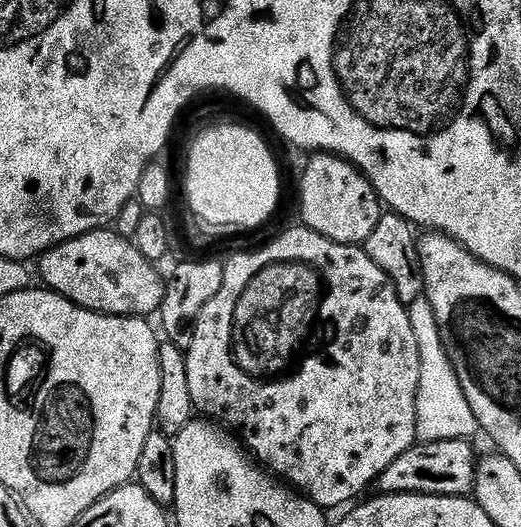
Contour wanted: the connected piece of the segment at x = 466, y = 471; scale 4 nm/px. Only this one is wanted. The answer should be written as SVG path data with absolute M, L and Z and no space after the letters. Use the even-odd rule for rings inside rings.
M469 440L465 441L427 441L415 444L413 449L404 451L388 471L378 476L376 489L383 493L419 493L420 495L440 495L441 497L470 497L474 491L474 480L478 471L479 454L474 454L474 449Z

